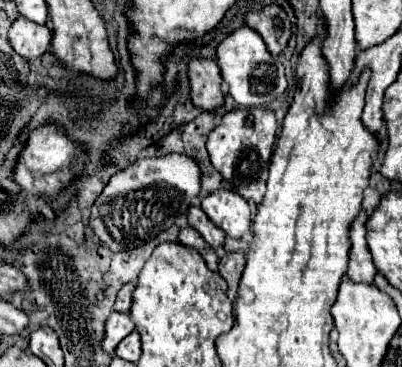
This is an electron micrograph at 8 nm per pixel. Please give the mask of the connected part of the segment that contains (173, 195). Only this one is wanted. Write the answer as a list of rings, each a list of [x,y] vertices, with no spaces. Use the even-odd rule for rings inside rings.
[[[184,154],[136,160],[108,180],[106,188],[92,204],[90,226],[112,252],[134,250],[154,240],[162,230],[176,224],[172,220],[186,214],[190,202],[200,192],[200,176],[200,166]]]

